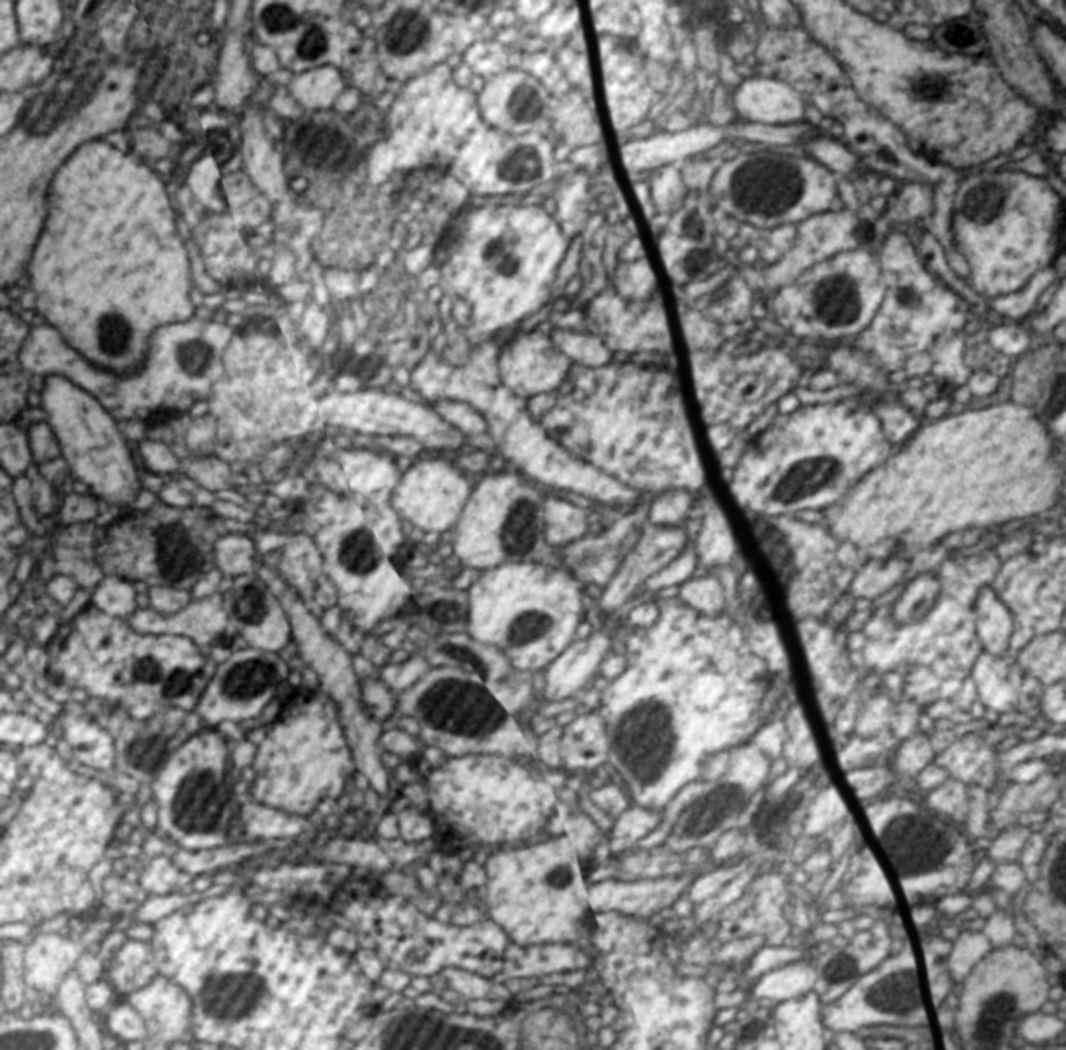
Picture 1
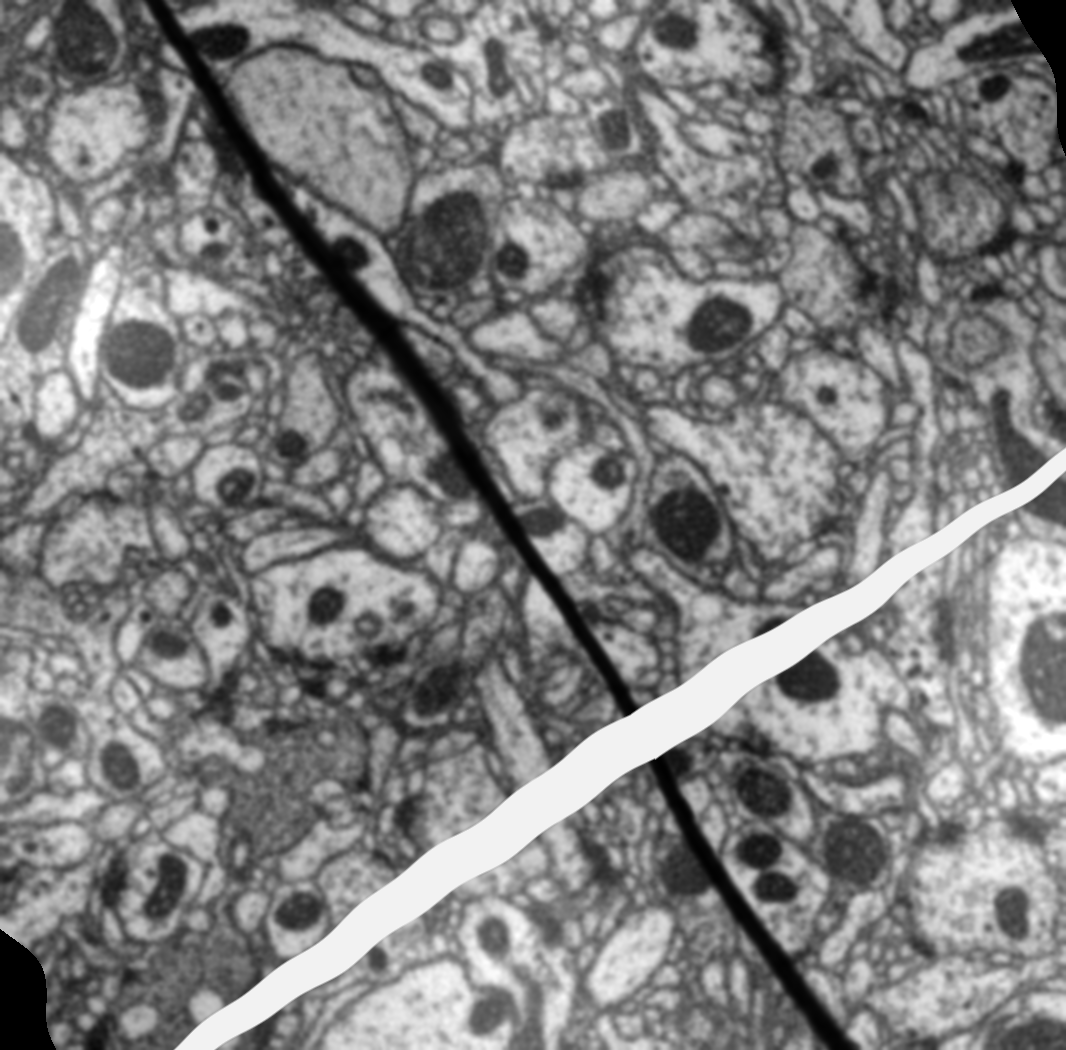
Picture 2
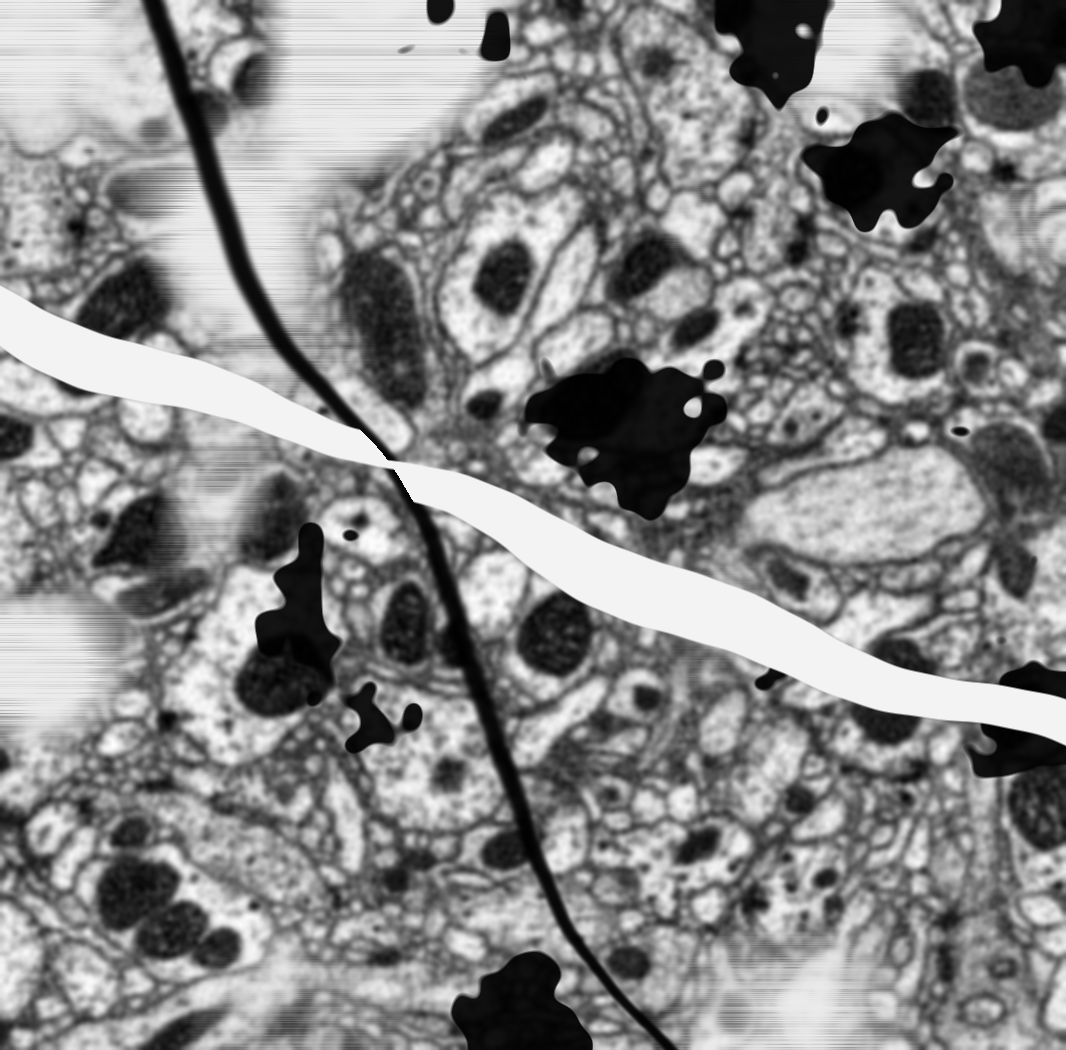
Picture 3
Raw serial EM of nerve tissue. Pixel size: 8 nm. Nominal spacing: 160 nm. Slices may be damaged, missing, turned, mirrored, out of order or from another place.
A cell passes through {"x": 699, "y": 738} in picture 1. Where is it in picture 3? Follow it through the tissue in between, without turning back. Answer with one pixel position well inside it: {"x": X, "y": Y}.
{"x": 564, "y": 846}

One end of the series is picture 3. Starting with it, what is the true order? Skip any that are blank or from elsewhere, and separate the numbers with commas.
3, 2, 1

